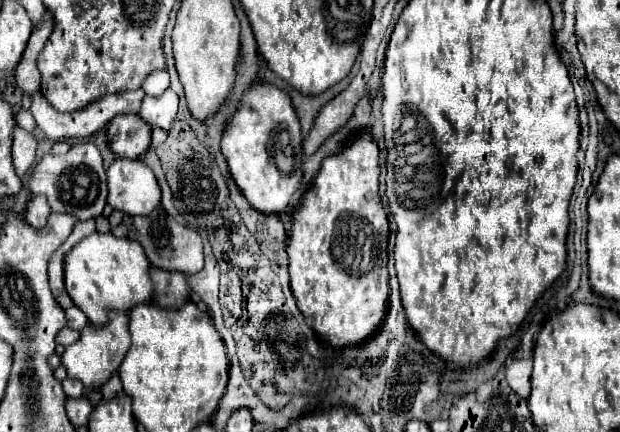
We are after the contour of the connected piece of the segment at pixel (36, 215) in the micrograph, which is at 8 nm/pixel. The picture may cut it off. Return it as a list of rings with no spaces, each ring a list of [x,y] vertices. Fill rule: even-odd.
[[[32,195],[26,203],[26,221],[34,227],[42,227],[50,215],[50,205],[42,195]]]

